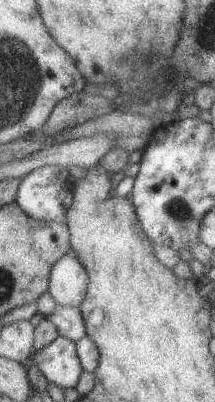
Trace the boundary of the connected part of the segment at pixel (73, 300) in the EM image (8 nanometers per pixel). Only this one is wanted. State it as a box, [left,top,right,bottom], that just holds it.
[47,250,87,308]

